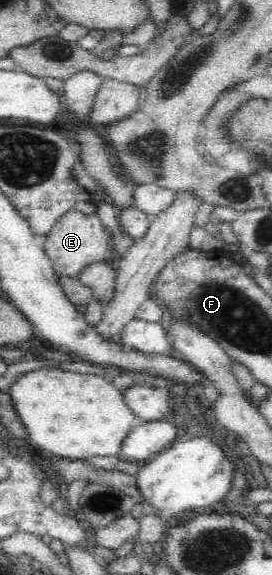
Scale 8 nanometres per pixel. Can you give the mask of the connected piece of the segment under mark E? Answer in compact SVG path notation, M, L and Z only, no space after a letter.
M69 209L57 219L51 231L40 239L47 257L52 261L52 266L59 276L65 275L73 278L86 265L109 260L107 251L109 251L110 234L102 222L101 215L102 211L85 215L76 209Z

